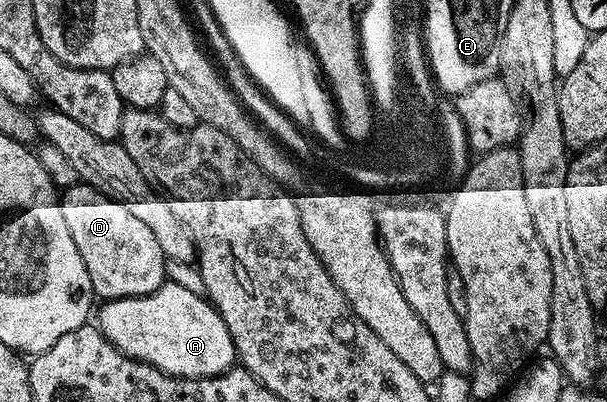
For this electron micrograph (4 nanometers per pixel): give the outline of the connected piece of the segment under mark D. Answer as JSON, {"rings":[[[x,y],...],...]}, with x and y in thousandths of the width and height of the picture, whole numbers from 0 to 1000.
{"rings":[[[143,458],[114,463],[99,493],[102,547],[109,547],[109,567],[115,567],[115,590],[122,597],[122,617],[129,617],[129,637],[135,637],[135,657],[142,657],[142,677],[148,677],[148,706],[153,734],[165,746],[186,741],[219,741],[250,731],[270,709],[273,684],[270,662],[273,644],[267,617],[260,617],[260,597],[254,597],[254,577],[208,517],[208,507],[189,502],[185,493],[161,480],[155,465]]]}

